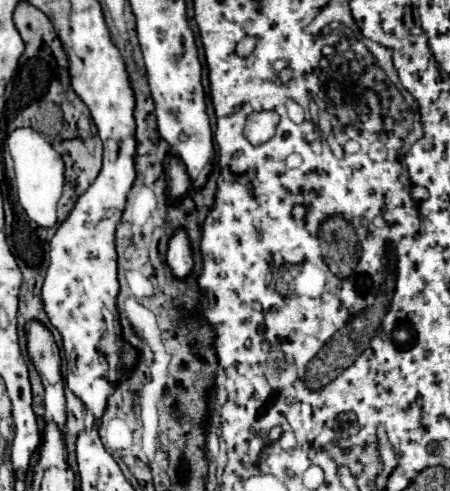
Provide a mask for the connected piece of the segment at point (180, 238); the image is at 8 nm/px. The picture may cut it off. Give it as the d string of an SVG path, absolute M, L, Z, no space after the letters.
M180 228L180 230L176 230L174 236L170 238L166 262L170 264L174 276L184 278L184 276L190 274L190 270L192 270L192 252L190 252L190 244L188 244L186 230Z

